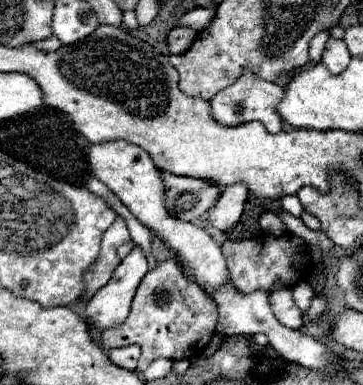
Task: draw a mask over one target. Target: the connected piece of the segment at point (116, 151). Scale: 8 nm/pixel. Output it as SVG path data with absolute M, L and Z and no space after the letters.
M112 140L112 142L98 142L90 144L86 150L86 162L92 170L92 174L104 182L110 192L114 192L122 204L150 230L154 230L162 242L184 260L184 264L194 272L198 286L210 294L214 288L226 284L230 280L230 272L226 266L226 260L222 256L220 246L206 234L206 230L172 218L164 210L164 182L160 178L160 170L154 166L148 152L138 148L136 144L130 144L126 140Z

